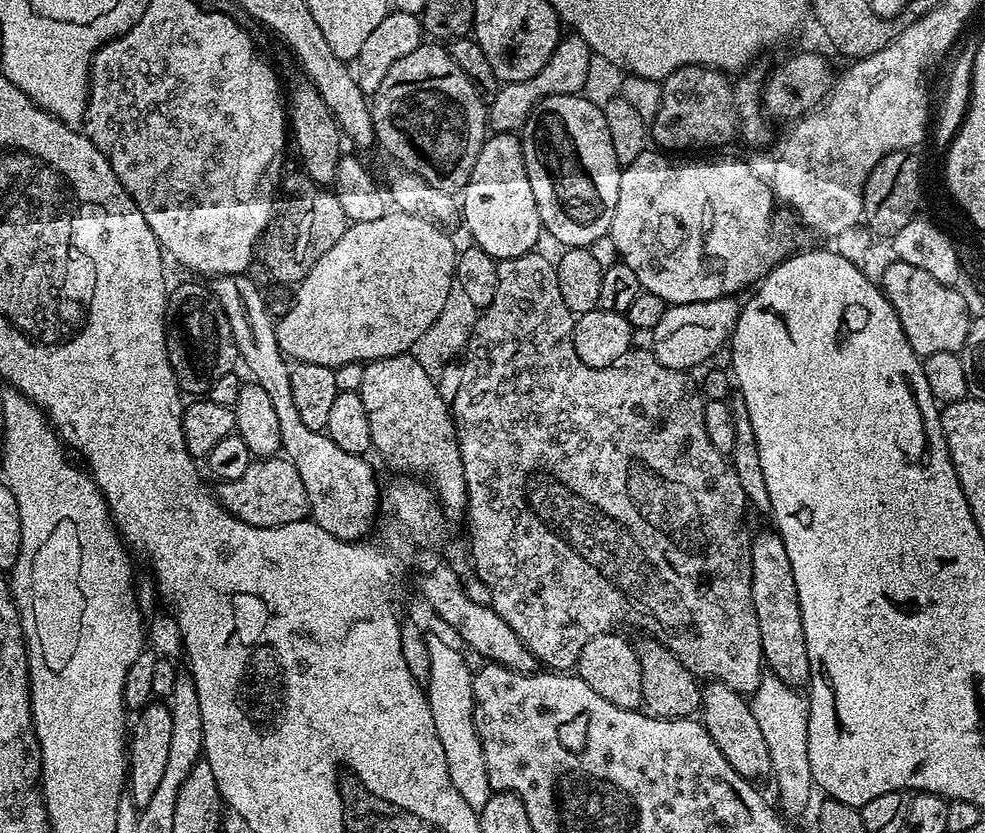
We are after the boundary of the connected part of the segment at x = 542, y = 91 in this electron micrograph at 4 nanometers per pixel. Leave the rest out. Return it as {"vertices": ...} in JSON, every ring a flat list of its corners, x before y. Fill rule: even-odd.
{"vertices":[[565,35,558,42,554,54,550,54,546,66,542,70,538,70,538,74,534,74,534,78,522,80,518,84,504,82,497,87,495,96,491,97,486,108,488,113,487,127,493,133,519,133,524,127,528,113,542,98,575,96,583,93,585,91,584,83,587,82,588,75,592,72,592,60,594,61,594,53,581,36]]}

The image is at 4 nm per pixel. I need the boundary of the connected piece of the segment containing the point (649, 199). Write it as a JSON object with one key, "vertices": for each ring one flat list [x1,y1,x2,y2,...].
{"vertices":[[646,150,634,162,623,165,618,182,618,206,614,206,614,218,610,235,614,238,616,255,634,274,638,274,638,282,643,291,650,294,658,294,665,305,689,304,690,302,706,302,707,300,717,300,723,296,736,294,739,288,744,288,747,284,755,285,764,279,781,260,789,255,790,249,786,241,780,237,780,232,776,229,776,207,777,201,774,199,771,183,764,180,747,164,744,160,684,160,688,158,677,158,672,154,665,154,660,150]]}

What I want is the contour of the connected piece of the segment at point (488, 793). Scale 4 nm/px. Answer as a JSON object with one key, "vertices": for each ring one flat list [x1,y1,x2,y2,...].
{"vertices":[[429,631,426,636,430,650,430,674,426,681,430,714,434,717,434,730,438,730,438,738,442,741,442,750,446,754,446,766,450,770,450,782,454,782,454,790,462,794,462,802,466,806,480,809,492,796,492,787,486,774,486,758,482,754,482,742,478,738,478,730,474,722,474,686,472,685,473,669,468,669,464,656,456,648,451,648,436,632]]}

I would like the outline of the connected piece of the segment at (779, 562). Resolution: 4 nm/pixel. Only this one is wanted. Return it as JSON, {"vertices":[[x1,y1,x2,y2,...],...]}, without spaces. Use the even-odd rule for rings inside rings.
{"vertices":[[775,530,760,532,747,545,748,561,752,571,752,601,758,618,760,650,775,675,796,686,808,683,808,655,802,630,802,610,798,602,798,586,794,586,794,570,786,546]]}

